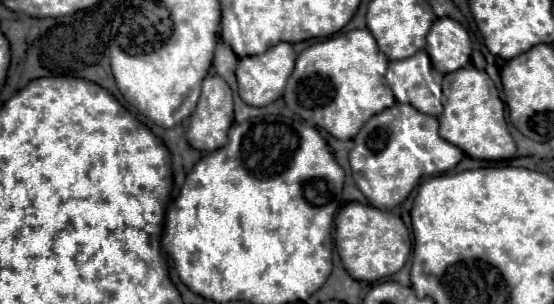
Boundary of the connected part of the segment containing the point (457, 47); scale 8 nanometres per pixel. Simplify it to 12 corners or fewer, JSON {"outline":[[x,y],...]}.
{"outline":[[436,19],[426,53],[440,73],[470,63],[472,43],[456,19]]}

